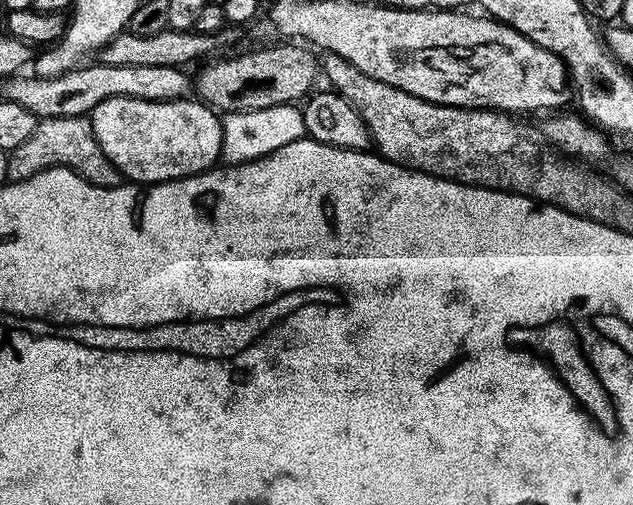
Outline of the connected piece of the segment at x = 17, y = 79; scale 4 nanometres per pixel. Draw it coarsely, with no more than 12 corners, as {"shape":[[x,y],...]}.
{"shape":[[93,62],[5,79],[38,118],[88,116],[106,98],[182,100],[183,67]]}

